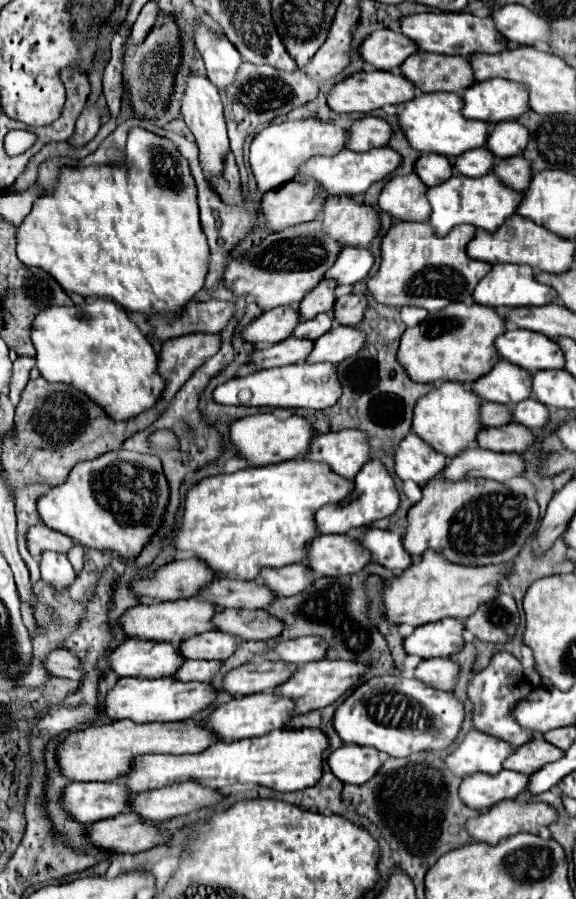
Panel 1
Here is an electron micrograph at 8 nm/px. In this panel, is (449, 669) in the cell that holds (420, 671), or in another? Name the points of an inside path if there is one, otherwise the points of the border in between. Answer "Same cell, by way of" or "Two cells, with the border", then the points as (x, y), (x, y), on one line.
Same cell, by way of (442, 666)

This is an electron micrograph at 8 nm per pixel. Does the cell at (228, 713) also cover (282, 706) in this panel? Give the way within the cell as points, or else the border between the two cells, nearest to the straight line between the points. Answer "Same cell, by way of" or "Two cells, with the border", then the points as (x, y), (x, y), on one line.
Same cell, by way of (255, 704)

